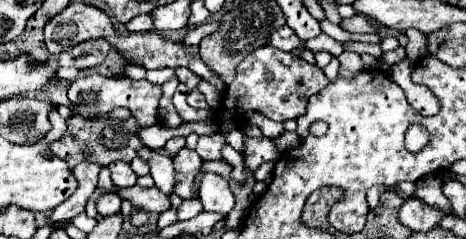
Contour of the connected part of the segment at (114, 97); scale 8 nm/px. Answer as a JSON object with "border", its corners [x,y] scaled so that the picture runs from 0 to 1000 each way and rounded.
{"border":[[[187,310],[178,326],[157,335],[148,360],[148,418],[157,444],[157,477],[200,502],[208,477],[225,477],[247,444],[273,444],[303,536],[320,536],[337,519],[337,452],[350,385],[345,360],[333,360],[315,335],[277,335],[277,326],[230,326],[212,310]]]}

